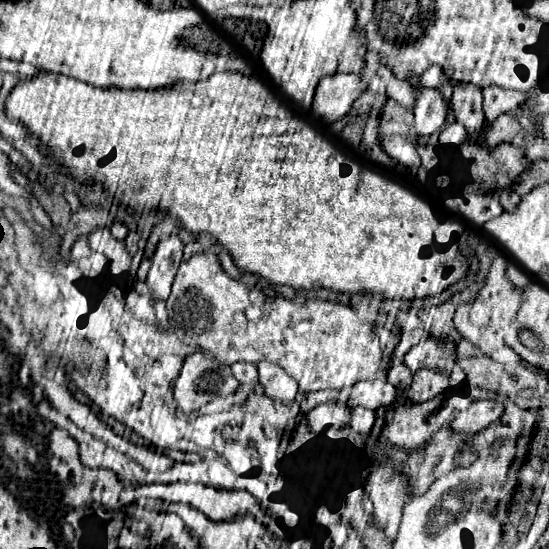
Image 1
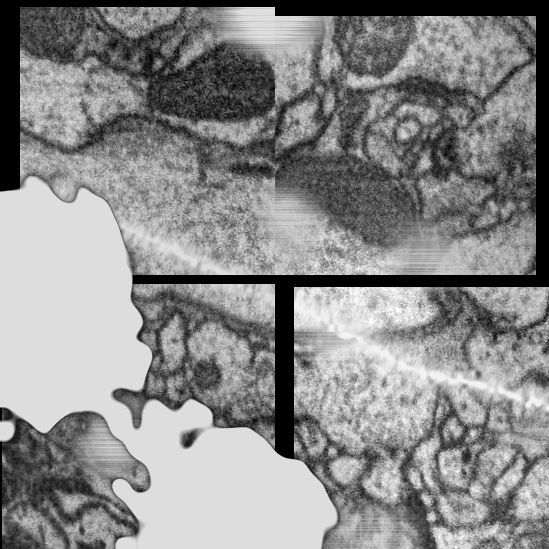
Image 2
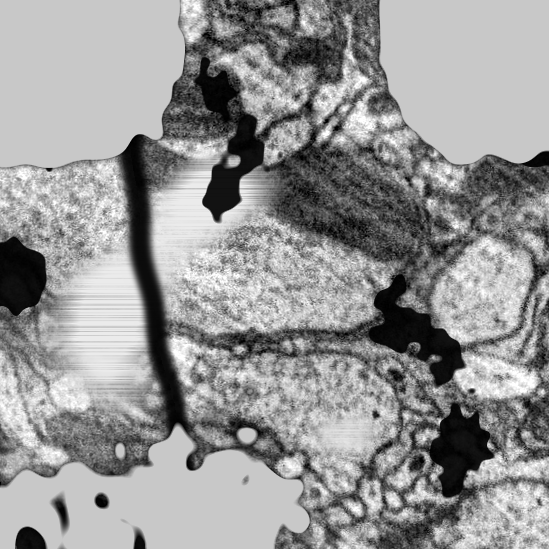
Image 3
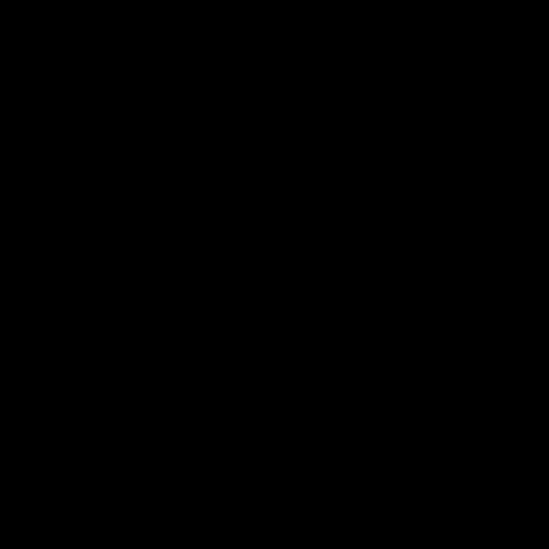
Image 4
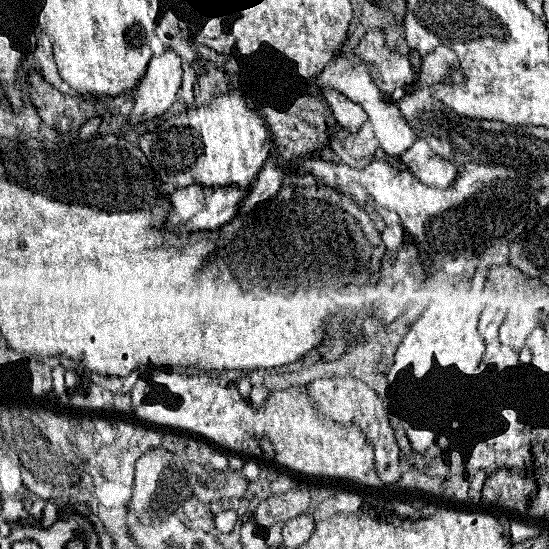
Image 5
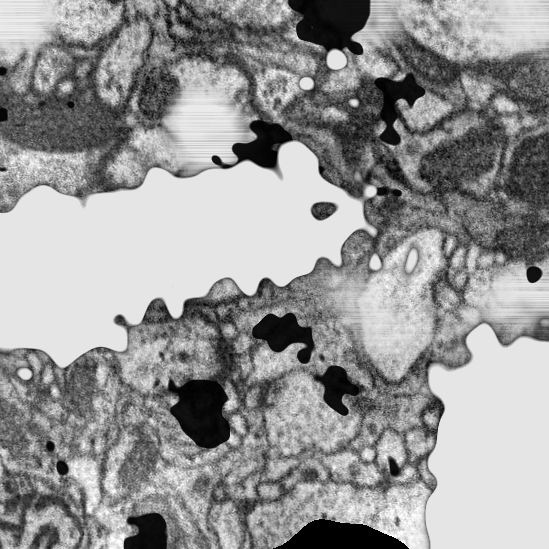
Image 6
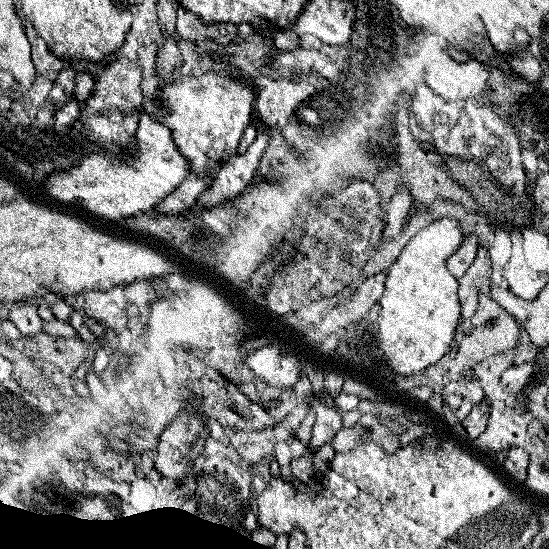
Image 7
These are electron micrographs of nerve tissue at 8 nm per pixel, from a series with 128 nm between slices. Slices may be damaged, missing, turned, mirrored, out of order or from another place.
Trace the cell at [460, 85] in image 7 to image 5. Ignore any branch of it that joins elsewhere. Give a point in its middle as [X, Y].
[431, 170]

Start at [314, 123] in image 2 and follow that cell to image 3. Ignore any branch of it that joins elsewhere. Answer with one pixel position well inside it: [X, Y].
[291, 137]

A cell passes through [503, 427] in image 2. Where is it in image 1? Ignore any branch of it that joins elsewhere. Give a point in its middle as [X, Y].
[431, 353]

